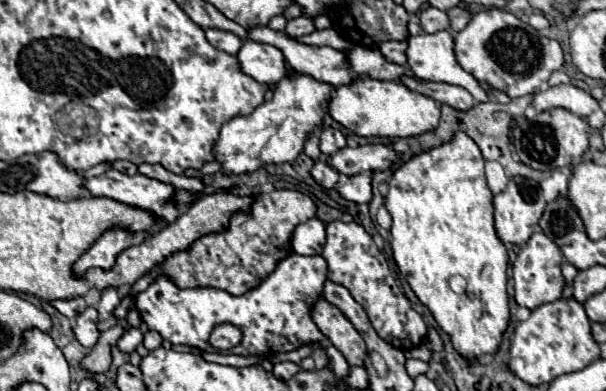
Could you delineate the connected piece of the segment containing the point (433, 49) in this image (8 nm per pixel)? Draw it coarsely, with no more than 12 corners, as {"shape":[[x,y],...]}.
{"shape":[[450,31],[408,39],[418,79],[462,85],[478,103],[488,93],[454,57]]}

